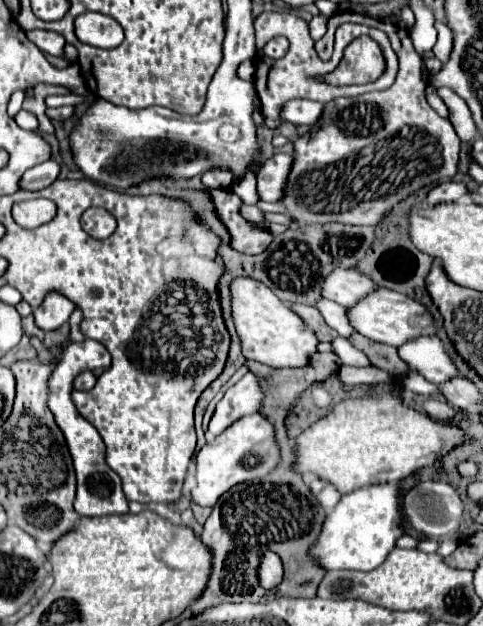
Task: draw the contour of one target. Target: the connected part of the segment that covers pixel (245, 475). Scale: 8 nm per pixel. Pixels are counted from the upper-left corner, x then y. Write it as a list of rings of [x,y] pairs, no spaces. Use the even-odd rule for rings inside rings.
[[[253,414],[237,420],[217,440],[207,442],[197,454],[197,486],[191,490],[191,498],[199,506],[213,506],[221,494],[225,494],[233,484],[241,484],[253,478],[267,476],[281,460],[279,444],[275,438],[275,428],[263,414]]]

